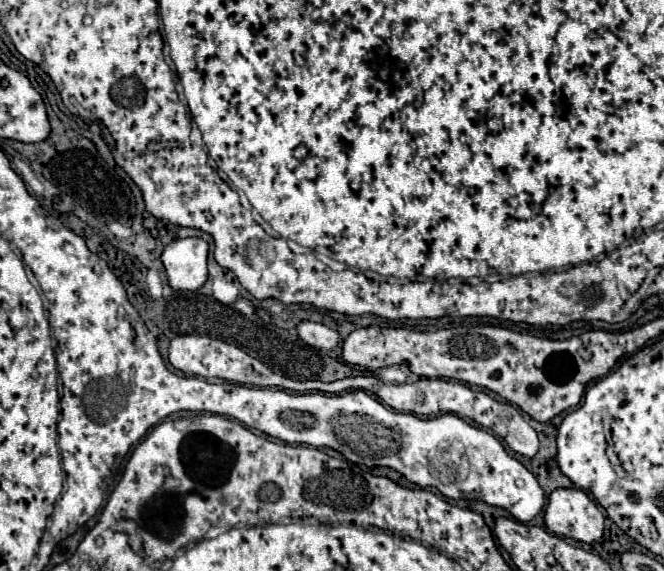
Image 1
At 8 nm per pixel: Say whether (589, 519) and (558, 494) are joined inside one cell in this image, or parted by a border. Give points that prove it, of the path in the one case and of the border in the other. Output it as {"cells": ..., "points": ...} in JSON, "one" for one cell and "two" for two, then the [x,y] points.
{"cells":"one","points":[[581,517],[570,515]]}

